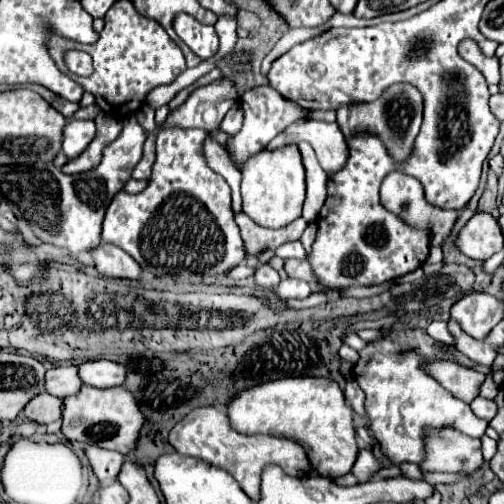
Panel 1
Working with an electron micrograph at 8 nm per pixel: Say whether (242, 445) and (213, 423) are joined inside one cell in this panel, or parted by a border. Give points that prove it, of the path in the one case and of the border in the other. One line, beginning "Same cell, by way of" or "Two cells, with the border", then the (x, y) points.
Same cell, by way of (234, 440)

